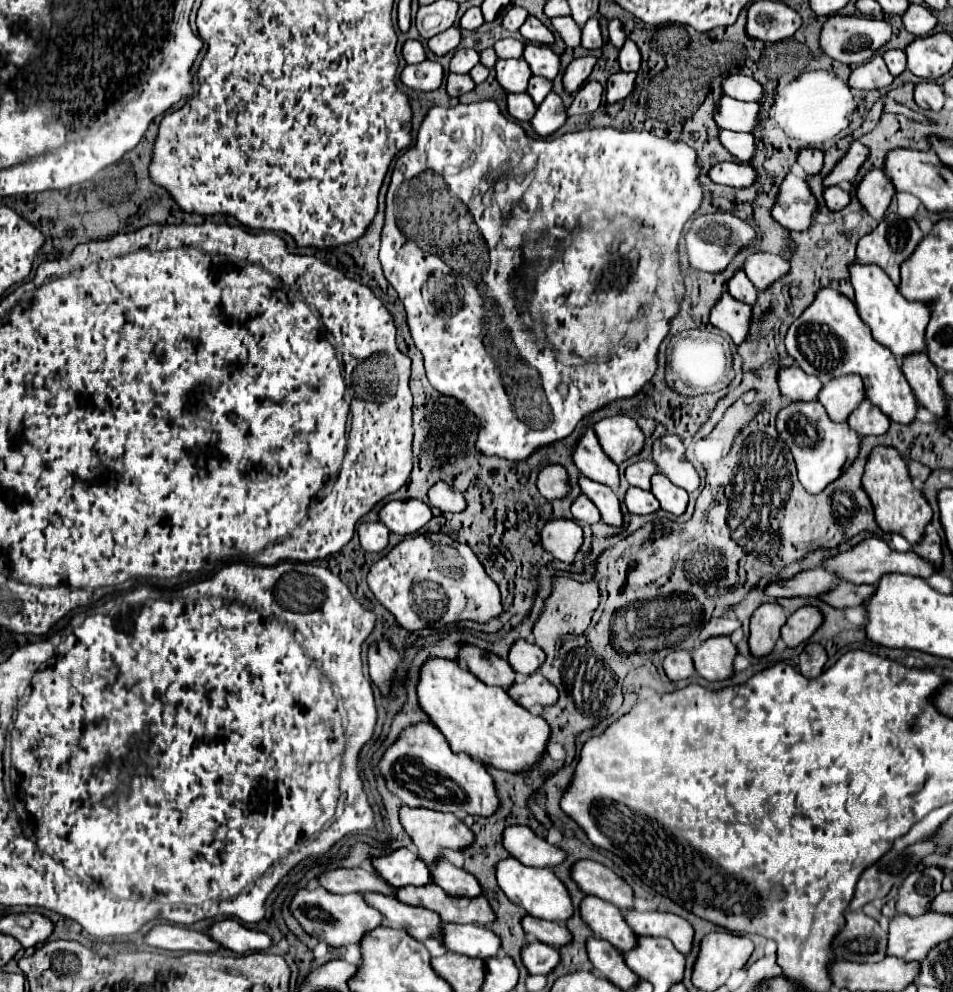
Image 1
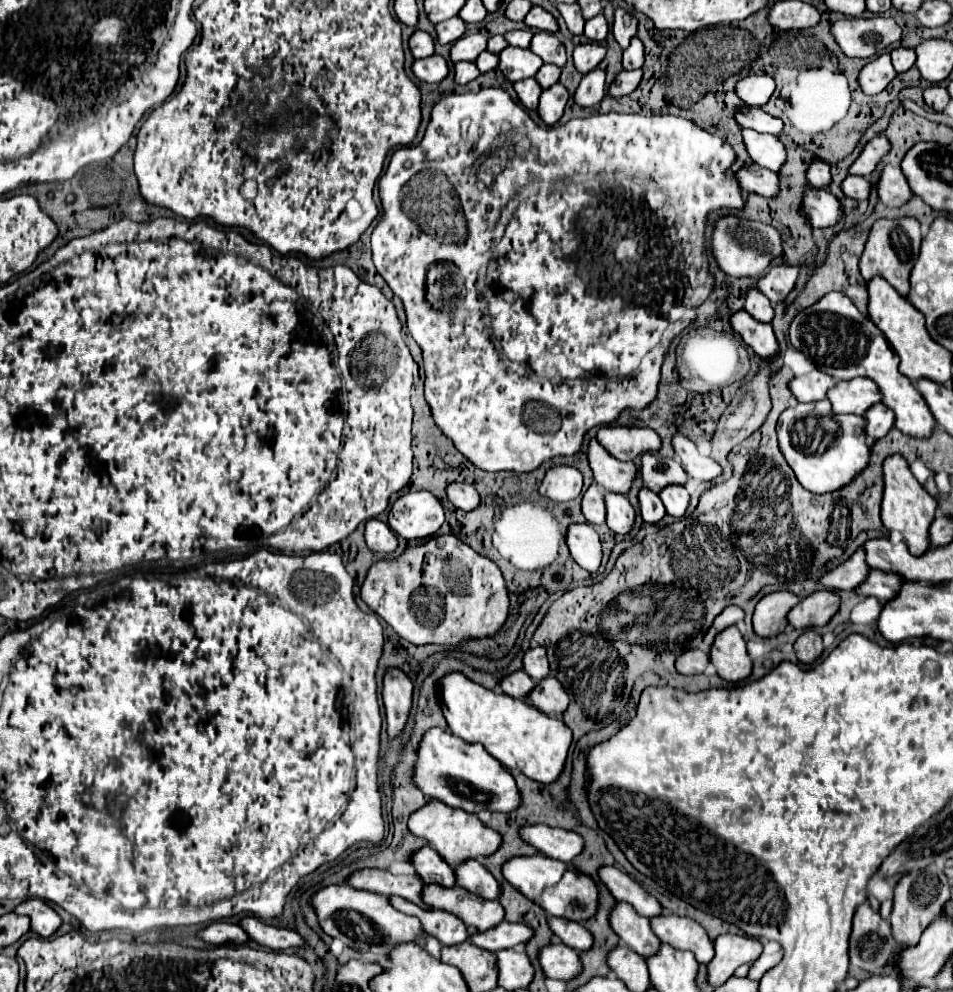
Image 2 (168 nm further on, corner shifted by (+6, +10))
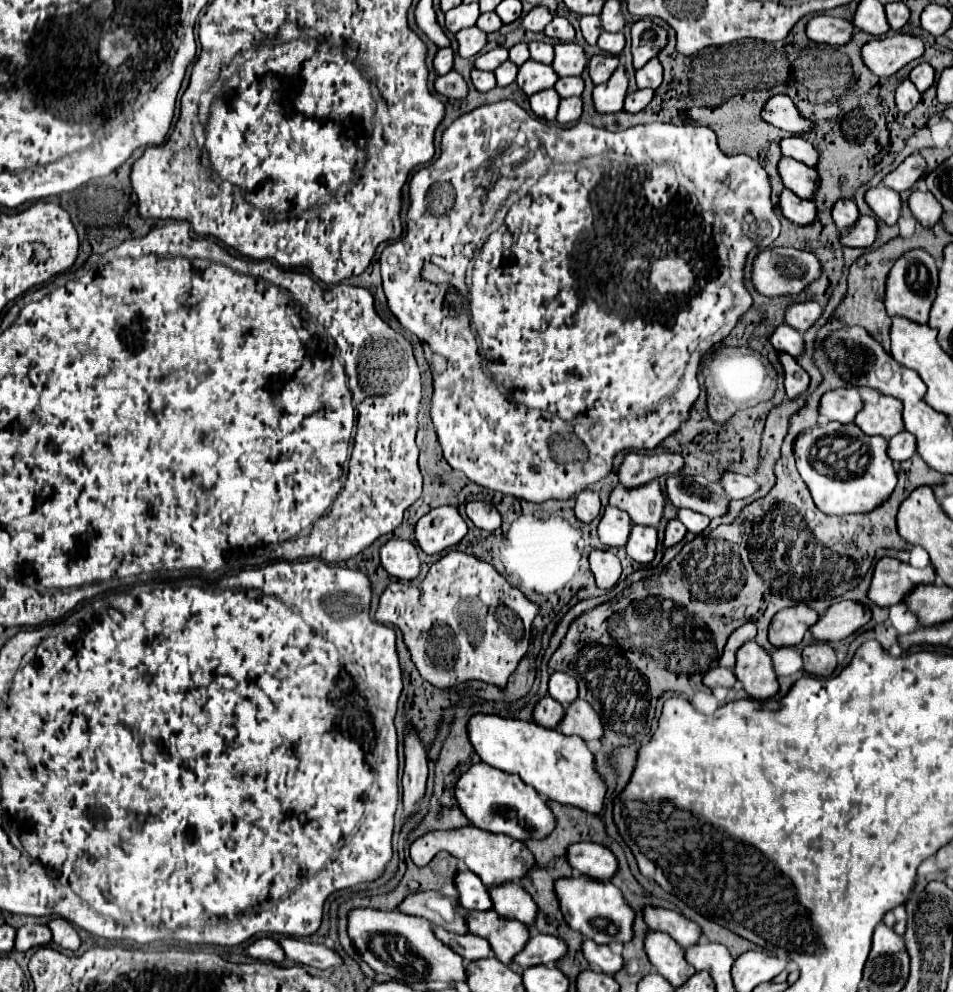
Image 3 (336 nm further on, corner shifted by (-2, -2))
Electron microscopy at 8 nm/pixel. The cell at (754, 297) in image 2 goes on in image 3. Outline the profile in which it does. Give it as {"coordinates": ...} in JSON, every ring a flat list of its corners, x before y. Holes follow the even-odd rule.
{"coordinates":[[788,324,778,326,778,328,774,330,774,334,772,334,770,342,772,342,772,346,774,346,778,352,790,354,792,358,802,356,802,354,804,354,804,348,806,348,802,334,800,334,798,330,790,328]]}

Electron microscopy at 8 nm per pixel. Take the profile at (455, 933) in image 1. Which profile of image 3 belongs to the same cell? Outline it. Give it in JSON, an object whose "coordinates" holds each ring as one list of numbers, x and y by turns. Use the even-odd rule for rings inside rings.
{"coordinates":[[536,934,528,940,524,950,514,958,514,964,522,968,530,968,534,964,554,964,558,958,564,958,568,952,568,946,562,942,562,938,548,936,548,934]]}

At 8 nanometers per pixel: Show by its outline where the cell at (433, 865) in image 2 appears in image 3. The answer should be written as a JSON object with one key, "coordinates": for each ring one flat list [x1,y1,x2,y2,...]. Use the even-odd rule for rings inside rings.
{"coordinates":[[466,870,466,872,456,874,454,884,460,892,460,906,464,910,478,910,478,912,492,910,490,892,474,872]]}

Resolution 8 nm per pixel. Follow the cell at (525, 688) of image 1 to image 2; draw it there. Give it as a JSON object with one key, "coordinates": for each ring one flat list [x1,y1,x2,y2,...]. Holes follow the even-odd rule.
{"coordinates":[[554,676,542,678,534,686,534,690,526,696,526,700,538,710,542,710,544,714,552,714,552,716,560,716,568,706,568,694,564,692,562,684]]}

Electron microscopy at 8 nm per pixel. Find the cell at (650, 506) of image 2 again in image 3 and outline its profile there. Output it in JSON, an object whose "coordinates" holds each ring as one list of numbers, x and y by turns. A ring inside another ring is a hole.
{"coordinates":[[670,520,670,522,668,522,668,528,666,528,664,546,666,546,666,548,676,546,684,536,686,536,686,526,682,526,680,520]]}

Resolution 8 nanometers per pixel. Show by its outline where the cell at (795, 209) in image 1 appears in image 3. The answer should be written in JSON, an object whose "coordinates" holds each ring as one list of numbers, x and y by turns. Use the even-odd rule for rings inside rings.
{"coordinates":[[860,216,856,226,842,234,842,244,850,246,850,248,868,248,876,242,876,234,878,234,878,224,876,218,872,216]]}

